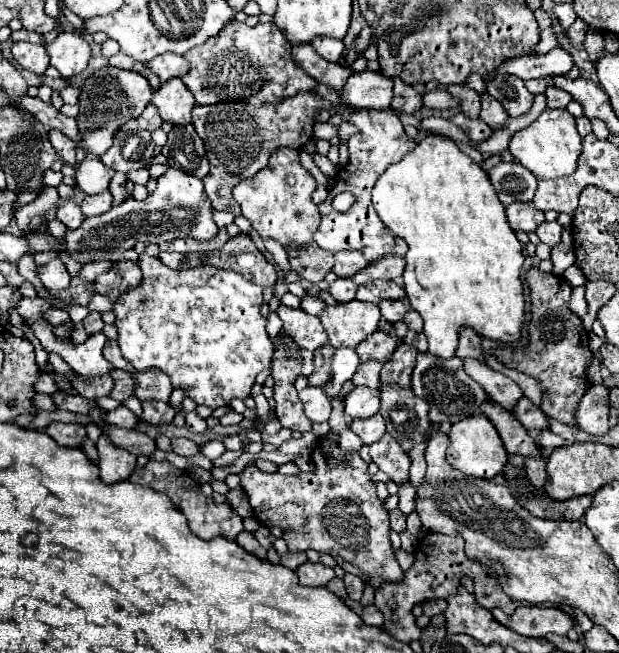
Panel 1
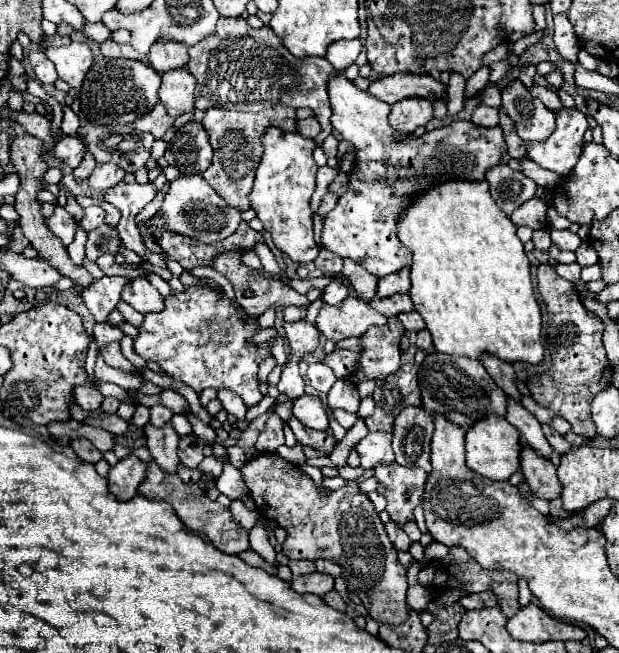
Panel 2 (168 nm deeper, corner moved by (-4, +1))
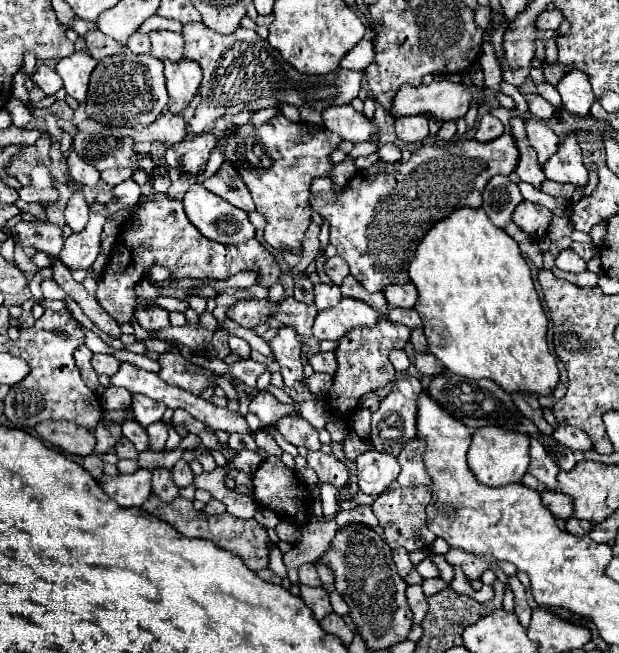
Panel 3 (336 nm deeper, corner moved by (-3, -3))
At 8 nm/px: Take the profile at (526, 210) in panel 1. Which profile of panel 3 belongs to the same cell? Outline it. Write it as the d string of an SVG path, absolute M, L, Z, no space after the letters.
M523 200L523 202L515 208L515 212L513 212L513 222L515 222L525 234L529 234L533 240L545 238L547 228L549 228L549 224L551 224L551 218L553 218L553 214L551 214L547 208L537 206L537 204L529 202L529 200Z

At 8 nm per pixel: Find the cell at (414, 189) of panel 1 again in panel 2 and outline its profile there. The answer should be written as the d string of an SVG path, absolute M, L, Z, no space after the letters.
M442 180L432 184L430 190L410 196L398 214L398 238L412 250L412 288L408 294L414 310L424 318L438 352L480 358L480 354L488 350L506 362L542 362L542 320L530 280L530 262L516 236L516 226L494 204L486 180L478 184L472 180Z

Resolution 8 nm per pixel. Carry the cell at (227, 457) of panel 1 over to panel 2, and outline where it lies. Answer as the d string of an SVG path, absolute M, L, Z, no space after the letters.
M208 456L208 458L204 458L204 460L200 462L198 470L202 470L204 474L212 474L212 476L218 478L218 476L222 474L222 470L224 470L224 460L220 460L220 458L216 458L216 456Z

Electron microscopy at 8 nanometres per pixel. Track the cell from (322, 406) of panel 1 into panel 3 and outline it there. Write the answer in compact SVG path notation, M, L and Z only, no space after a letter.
M283 418L275 424L277 432L293 446L305 446L307 450L319 450L319 432L305 418Z

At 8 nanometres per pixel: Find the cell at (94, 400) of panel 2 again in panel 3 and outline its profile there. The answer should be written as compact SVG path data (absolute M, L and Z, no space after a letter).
M111 386L103 393L102 403L107 410L127 410L131 406L131 393L124 388Z

